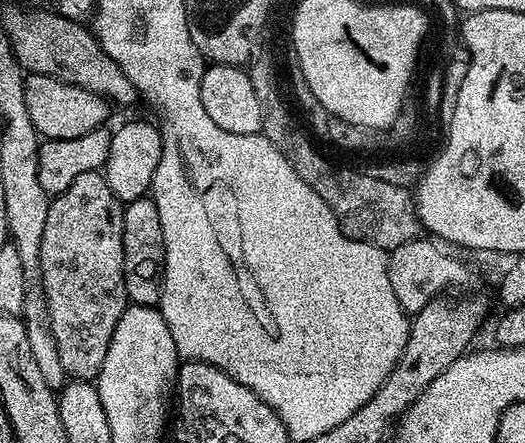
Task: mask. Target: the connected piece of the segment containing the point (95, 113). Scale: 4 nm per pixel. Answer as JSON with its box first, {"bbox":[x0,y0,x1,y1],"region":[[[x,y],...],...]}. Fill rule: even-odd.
{"bbox":[24,73,107,140],"region":[[[27,73],[24,78],[26,88],[26,107],[28,116],[32,124],[37,128],[39,135],[43,139],[59,138],[60,140],[72,140],[84,136],[88,132],[99,129],[106,118],[107,99],[101,98],[98,94],[93,94],[90,90],[85,90],[79,86],[73,86],[71,82],[59,82],[57,78],[47,74]]]}

